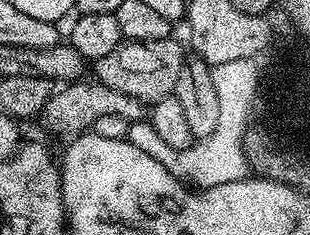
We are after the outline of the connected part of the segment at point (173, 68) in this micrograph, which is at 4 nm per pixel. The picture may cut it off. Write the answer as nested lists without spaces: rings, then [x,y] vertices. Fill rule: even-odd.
[[[169,37],[162,41],[134,43],[121,41],[106,57],[95,60],[95,82],[110,85],[110,89],[118,89],[118,93],[126,93],[126,97],[134,97],[139,103],[151,105],[160,99],[173,94],[178,85],[178,73],[182,73],[186,62],[186,54]]]

